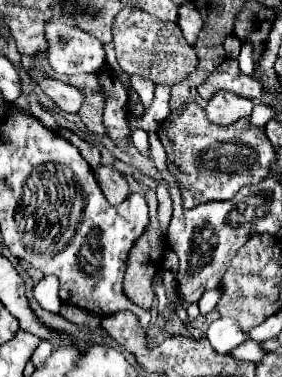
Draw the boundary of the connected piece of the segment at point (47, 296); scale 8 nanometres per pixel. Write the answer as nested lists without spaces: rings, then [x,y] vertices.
[[[45,276],[39,284],[35,284],[33,288],[33,298],[39,302],[39,306],[43,310],[49,312],[57,312],[61,306],[61,300],[57,298],[57,290],[59,290],[59,282],[53,276]]]

